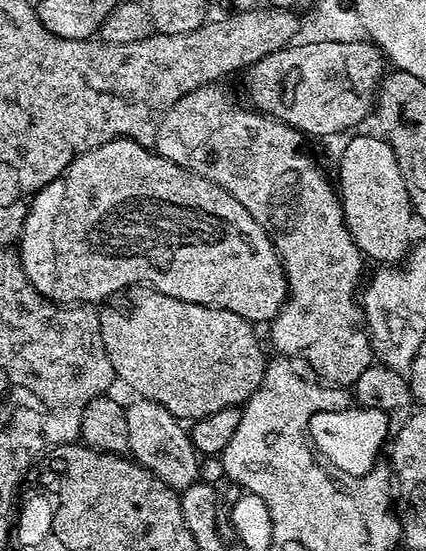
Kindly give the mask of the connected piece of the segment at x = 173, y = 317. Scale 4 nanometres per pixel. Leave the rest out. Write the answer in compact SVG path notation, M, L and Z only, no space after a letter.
M145 287L133 288L128 295L130 305L128 310L122 307L112 307L113 305L103 306L99 310L98 318L100 319L101 339L104 340L104 347L108 353L109 362L112 363L115 376L128 385L140 399L150 400L160 403L168 411L181 421L195 421L200 418L206 418L208 415L215 414L222 409L237 408L248 400L258 390L262 382L263 375L266 373L268 364L267 357L264 357L262 345L256 335L255 324L244 319L243 316L237 315L236 312L224 311L223 308L213 308L210 305L188 303L187 300L174 299L172 296L164 295L153 289Z

